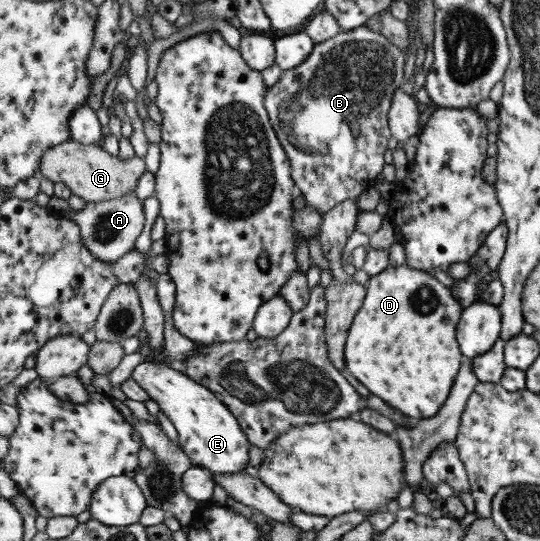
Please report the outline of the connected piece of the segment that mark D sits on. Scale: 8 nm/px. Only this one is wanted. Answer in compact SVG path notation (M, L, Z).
M409 264L389 265L381 274L370 278L367 285L368 295L353 321L346 344L347 370L351 370L351 374L357 376L375 396L399 408L403 414L417 418L416 421L437 416L445 400L449 399L465 360L457 341L457 329L464 314L461 300L457 300L451 289L431 273Z

